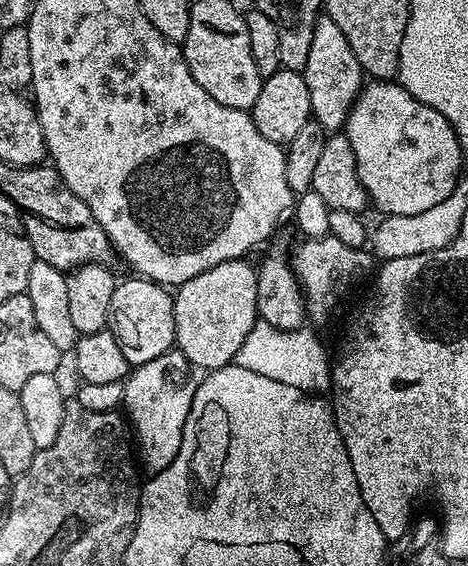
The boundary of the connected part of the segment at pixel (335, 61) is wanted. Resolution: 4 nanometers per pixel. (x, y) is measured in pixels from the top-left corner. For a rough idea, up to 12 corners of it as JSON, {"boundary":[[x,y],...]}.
{"boundary":[[316,19],[303,71],[312,118],[345,129],[366,75],[342,28]]}

